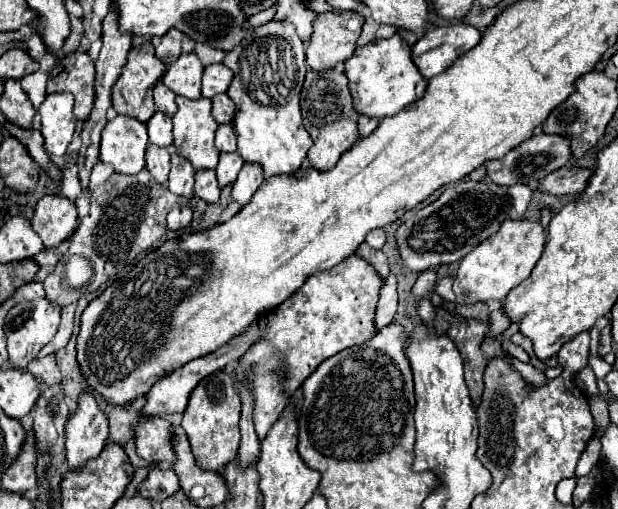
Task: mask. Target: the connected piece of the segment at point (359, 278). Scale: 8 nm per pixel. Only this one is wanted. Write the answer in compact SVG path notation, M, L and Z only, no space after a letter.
M350 255L348 259L344 259L340 265L328 269L328 271L320 271L310 275L310 279L290 297L286 299L282 305L278 305L272 313L268 313L268 331L266 335L262 335L256 343L252 343L252 347L242 355L242 359L238 361L236 369L234 369L234 379L236 383L244 383L248 385L248 389L254 395L254 403L256 403L256 381L260 379L274 379L278 377L278 383L270 381L270 383L260 383L260 401L258 401L258 409L254 409L254 427L260 439L266 437L268 429L276 423L276 419L280 417L280 413L284 411L284 407L288 405L290 397L294 395L294 391L304 383L304 379L328 357L336 355L338 351L344 351L352 345L362 345L364 341L368 341L370 337L374 337L378 333L376 325L374 325L374 311L376 311L376 303L378 303L378 293L382 287L382 277L376 273L376 269L362 257L358 255Z

